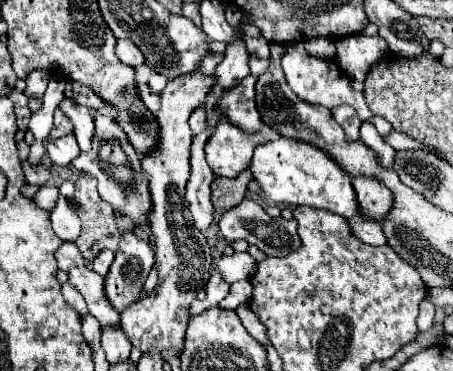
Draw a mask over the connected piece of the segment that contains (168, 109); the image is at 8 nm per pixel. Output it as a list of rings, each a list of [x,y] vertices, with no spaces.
[[[199,70],[167,82],[167,86],[161,90],[161,110],[155,114],[161,126],[159,148],[141,160],[145,174],[149,174],[149,192],[155,204],[149,228],[153,232],[159,284],[151,294],[141,298],[139,304],[133,304],[127,308],[127,312],[121,314],[121,328],[125,330],[131,344],[141,350],[141,354],[151,350],[183,352],[183,338],[191,318],[191,302],[197,298],[197,292],[205,288],[211,274],[211,250],[205,236],[191,220],[189,204],[185,200],[185,184],[189,180],[189,148],[193,138],[187,120],[195,108],[205,104],[205,98],[209,96],[215,82],[215,76],[205,76]]]

